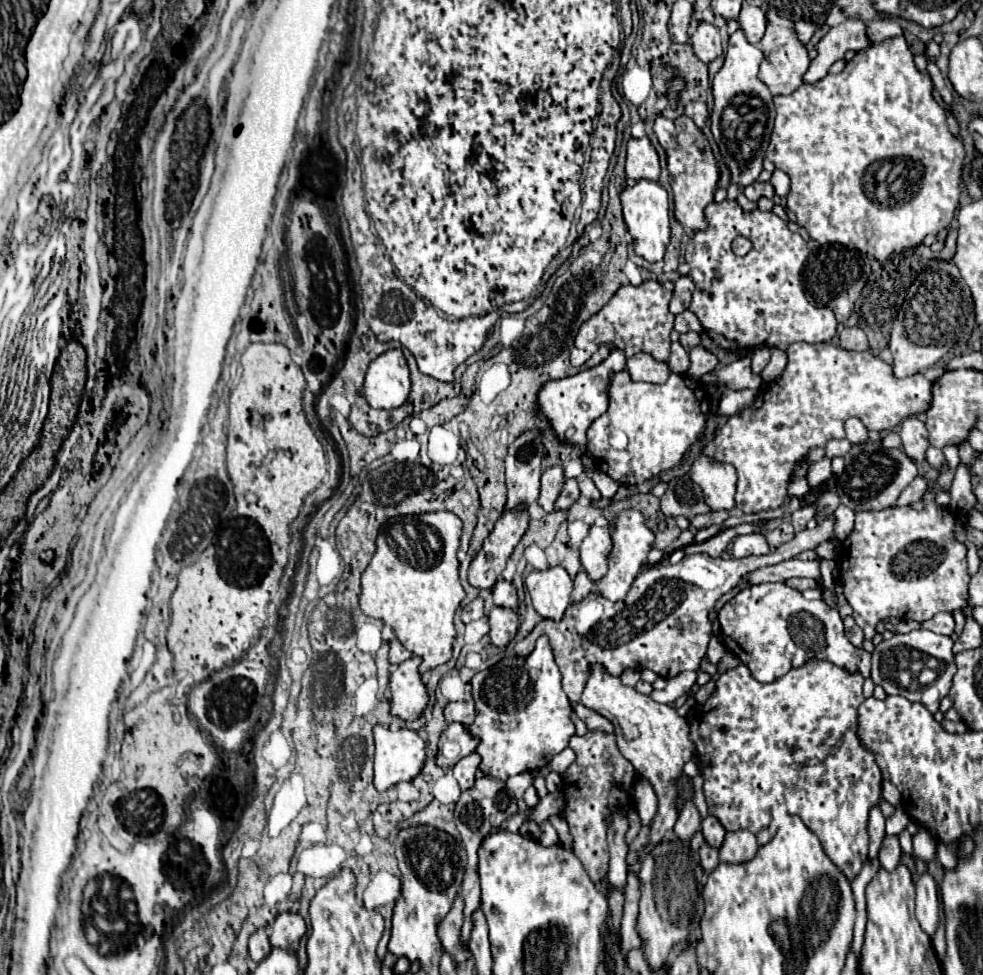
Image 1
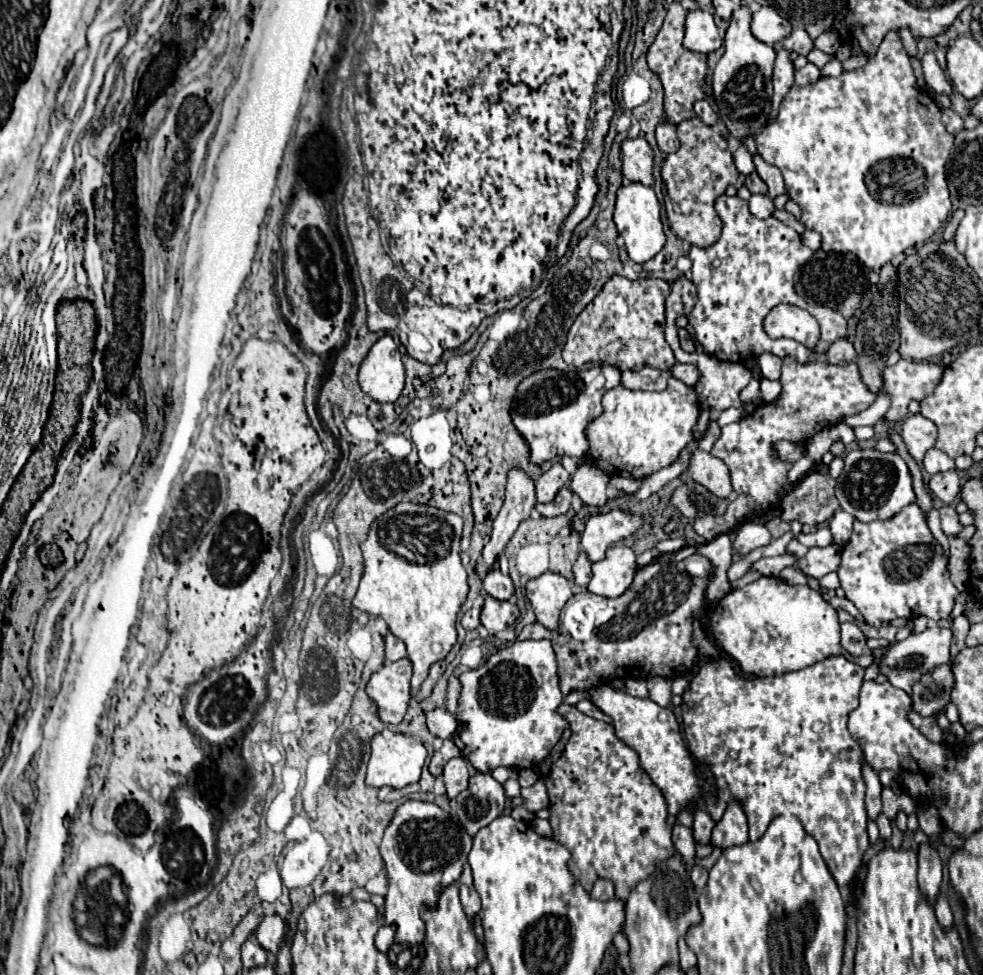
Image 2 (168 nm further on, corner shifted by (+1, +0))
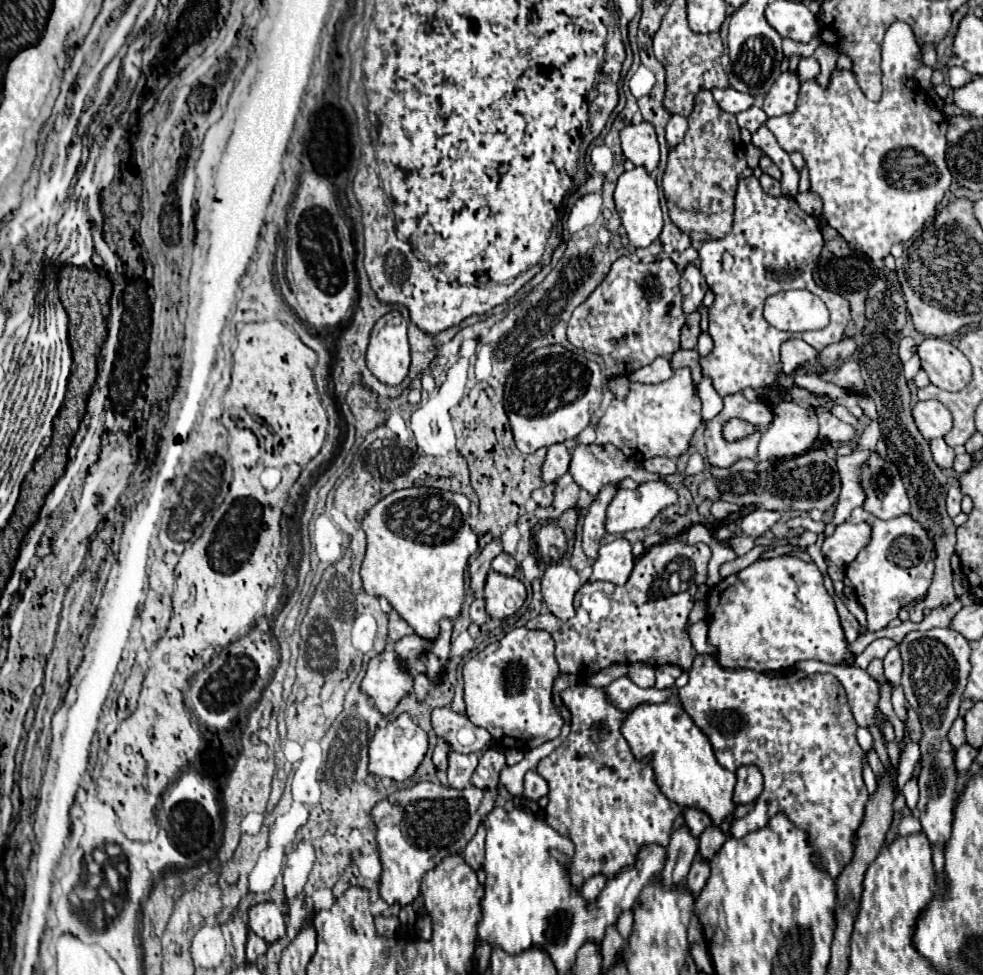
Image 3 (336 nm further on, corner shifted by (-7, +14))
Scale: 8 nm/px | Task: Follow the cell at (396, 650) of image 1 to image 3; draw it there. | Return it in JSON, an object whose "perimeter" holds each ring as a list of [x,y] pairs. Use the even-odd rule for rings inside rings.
{"perimeter":[[[392,609],[390,611],[390,621],[388,621],[388,637],[390,641],[398,641],[402,639],[404,635],[410,635],[412,633],[412,627]]]}

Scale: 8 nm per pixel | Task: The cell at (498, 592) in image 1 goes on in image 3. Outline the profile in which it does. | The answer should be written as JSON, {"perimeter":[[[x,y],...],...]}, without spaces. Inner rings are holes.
{"perimeter":[[[500,553],[500,555],[496,555],[494,561],[492,561],[492,569],[498,571],[498,573],[502,573],[502,575],[514,575],[516,567],[518,567],[518,563],[516,563],[514,557],[508,555],[508,553]]]}

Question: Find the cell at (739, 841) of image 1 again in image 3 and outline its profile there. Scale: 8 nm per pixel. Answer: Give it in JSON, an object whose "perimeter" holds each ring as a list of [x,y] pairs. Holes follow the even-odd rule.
{"perimeter":[[[742,765],[736,769],[738,785],[734,791],[736,803],[750,803],[762,793],[762,773],[756,765]]]}

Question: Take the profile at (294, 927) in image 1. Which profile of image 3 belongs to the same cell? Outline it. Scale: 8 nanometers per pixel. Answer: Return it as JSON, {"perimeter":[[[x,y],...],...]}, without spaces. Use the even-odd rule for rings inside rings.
{"perimeter":[[[258,903],[248,911],[248,929],[266,943],[274,943],[286,935],[286,917],[276,903]]]}

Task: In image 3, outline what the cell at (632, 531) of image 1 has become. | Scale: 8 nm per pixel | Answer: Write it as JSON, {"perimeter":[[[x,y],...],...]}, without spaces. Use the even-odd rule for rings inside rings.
{"perimeter":[[[614,539],[598,551],[598,559],[592,565],[590,581],[610,581],[614,585],[624,585],[632,573],[634,557],[632,547],[626,539]]]}

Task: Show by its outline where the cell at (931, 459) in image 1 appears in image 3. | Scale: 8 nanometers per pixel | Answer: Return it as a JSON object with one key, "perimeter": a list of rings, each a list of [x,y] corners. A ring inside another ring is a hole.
{"perimeter":[[[942,437],[932,439],[932,455],[934,455],[934,461],[936,461],[936,465],[938,465],[940,469],[952,469],[954,449],[948,447]]]}

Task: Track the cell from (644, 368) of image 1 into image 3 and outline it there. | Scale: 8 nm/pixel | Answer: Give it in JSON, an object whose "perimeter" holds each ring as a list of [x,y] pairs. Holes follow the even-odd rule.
{"perimeter":[[[664,357],[654,359],[654,363],[634,371],[630,375],[630,381],[638,381],[638,383],[662,383],[666,379],[672,377],[672,369],[670,369],[670,361]]]}

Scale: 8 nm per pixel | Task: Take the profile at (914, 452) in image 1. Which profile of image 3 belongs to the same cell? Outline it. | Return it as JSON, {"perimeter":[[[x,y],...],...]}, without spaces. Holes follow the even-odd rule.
{"perimeter":[[[920,401],[912,409],[916,427],[926,441],[944,437],[952,429],[952,415],[940,401]]]}

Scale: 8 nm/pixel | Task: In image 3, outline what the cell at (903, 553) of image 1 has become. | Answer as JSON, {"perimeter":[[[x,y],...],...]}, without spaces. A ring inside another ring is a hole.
{"perimeter":[[[910,515],[890,521],[874,519],[874,535],[858,557],[846,565],[846,577],[866,611],[866,627],[862,633],[872,633],[898,617],[898,611],[926,595],[934,573],[934,541]]]}

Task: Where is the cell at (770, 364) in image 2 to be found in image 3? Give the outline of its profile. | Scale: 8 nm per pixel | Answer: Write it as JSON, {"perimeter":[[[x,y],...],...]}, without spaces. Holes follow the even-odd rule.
{"perimeter":[[[790,339],[782,345],[782,365],[786,375],[790,375],[796,369],[796,365],[812,361],[816,357],[818,357],[818,351],[802,339]]]}

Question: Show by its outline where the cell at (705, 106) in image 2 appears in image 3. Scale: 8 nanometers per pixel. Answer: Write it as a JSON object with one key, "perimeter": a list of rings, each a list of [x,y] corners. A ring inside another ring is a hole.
{"perimeter":[[[732,87],[728,89],[712,89],[712,95],[716,99],[716,103],[720,105],[720,109],[728,111],[728,113],[740,113],[750,109],[756,103],[756,97],[748,95],[748,93],[740,93]]]}

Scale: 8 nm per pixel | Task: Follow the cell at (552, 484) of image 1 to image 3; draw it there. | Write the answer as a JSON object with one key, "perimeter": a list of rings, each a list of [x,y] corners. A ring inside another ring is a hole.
{"perimeter":[[[556,443],[548,447],[544,465],[542,465],[542,481],[544,483],[554,483],[560,475],[568,471],[570,465],[570,453],[564,443]]]}

